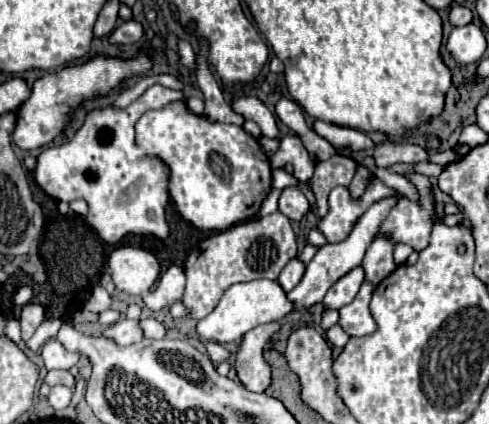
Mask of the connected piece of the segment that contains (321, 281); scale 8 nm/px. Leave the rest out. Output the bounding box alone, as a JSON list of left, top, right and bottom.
[287,198,395,312]

